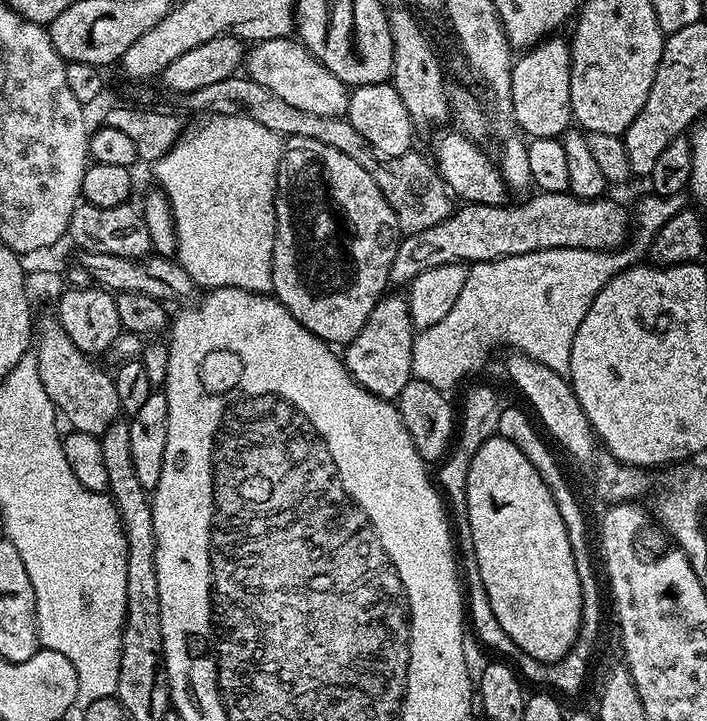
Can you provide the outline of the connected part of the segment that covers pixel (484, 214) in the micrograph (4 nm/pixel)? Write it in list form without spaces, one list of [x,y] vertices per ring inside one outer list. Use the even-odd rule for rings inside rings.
[[[567,191],[540,192],[525,204],[513,203],[511,206],[461,203],[452,215],[438,222],[438,226],[407,233],[401,239],[390,266],[389,281],[393,285],[407,286],[418,274],[434,266],[461,262],[471,266],[503,256],[530,254],[538,250],[585,248],[611,252],[629,239],[630,216],[624,213],[618,201],[608,199],[583,200]]]

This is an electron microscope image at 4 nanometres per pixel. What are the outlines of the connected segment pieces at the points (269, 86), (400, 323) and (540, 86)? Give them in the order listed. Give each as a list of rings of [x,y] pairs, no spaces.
[[[283,36],[253,43],[246,52],[246,74],[258,82],[258,86],[266,86],[266,90],[278,94],[278,98],[283,98],[297,110],[322,116],[344,116],[348,111],[349,85],[334,78],[334,74],[330,74],[299,39]]]
[[[389,291],[370,310],[370,318],[366,318],[366,326],[358,330],[358,338],[354,338],[343,349],[342,359],[348,367],[348,373],[361,384],[366,391],[384,400],[395,401],[402,394],[402,386],[413,380],[412,355],[416,337],[412,327],[412,315],[407,295]]]
[[[545,38],[523,53],[512,65],[514,116],[521,129],[532,128],[531,135],[563,137],[573,123],[570,106],[570,66],[572,50],[567,39]]]

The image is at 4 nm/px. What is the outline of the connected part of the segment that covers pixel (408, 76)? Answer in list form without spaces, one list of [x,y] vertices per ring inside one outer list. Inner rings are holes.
[[[411,7],[408,8],[391,8],[387,9],[388,13],[388,21],[390,22],[390,34],[392,38],[392,75],[390,77],[390,82],[393,86],[398,90],[398,95],[402,97],[402,102],[406,102],[406,110],[410,110],[410,118],[412,119],[413,124],[416,125],[417,129],[424,130],[424,128],[436,128],[439,129],[441,126],[439,124],[444,124],[450,120],[450,109],[448,106],[448,88],[446,87],[446,83],[444,84],[444,72],[440,69],[440,60],[436,57],[436,52],[432,49],[432,44],[428,41],[428,36],[426,33],[420,29],[419,24],[416,22],[415,16],[412,14],[413,9]]]

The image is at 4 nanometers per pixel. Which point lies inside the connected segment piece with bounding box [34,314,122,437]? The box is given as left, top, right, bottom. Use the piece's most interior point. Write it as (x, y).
(87, 397)

